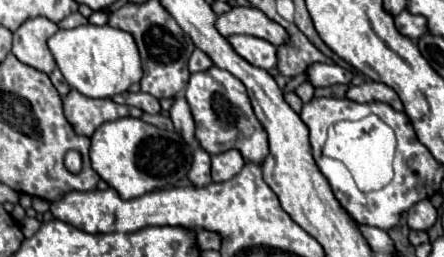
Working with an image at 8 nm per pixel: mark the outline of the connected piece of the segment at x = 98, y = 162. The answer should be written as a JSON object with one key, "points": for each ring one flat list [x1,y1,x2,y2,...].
{"points":[[119,118,105,122,91,136,91,164,93,170,119,192,123,200,143,196,153,190,177,186,189,172,193,162,193,148,177,132,161,130,141,118]]}

